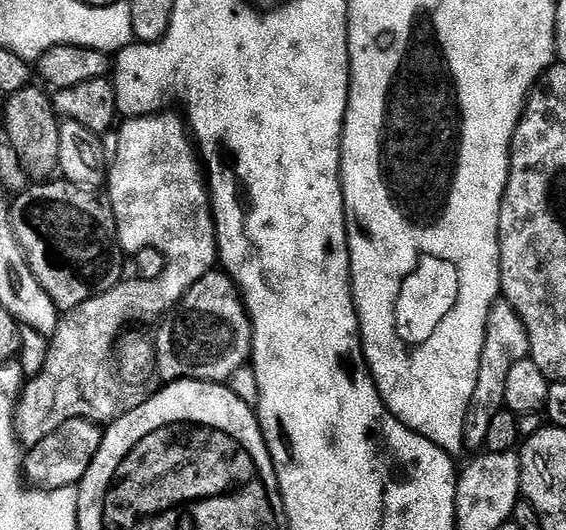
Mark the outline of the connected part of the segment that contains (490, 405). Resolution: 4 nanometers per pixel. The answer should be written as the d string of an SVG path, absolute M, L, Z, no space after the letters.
M498 299L489 313L489 330L485 333L485 353L481 356L481 371L477 376L477 387L471 402L467 427L467 441L470 446L484 446L487 439L487 427L491 419L506 408L507 377L511 369L530 356L529 329L515 311L515 307L504 299Z

